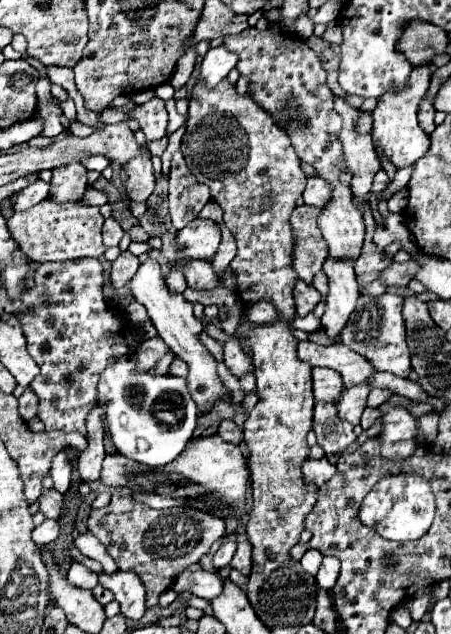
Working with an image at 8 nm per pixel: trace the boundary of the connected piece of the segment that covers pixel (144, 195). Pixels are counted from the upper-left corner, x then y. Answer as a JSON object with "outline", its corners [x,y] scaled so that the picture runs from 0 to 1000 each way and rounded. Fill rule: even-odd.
{"outline":[[[299,248],[277,260],[282,273],[282,314],[322,320],[344,298],[344,279],[330,248]]]}

